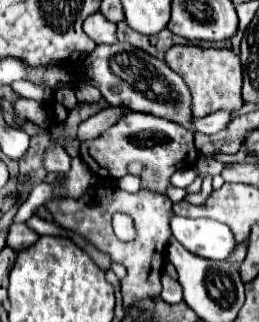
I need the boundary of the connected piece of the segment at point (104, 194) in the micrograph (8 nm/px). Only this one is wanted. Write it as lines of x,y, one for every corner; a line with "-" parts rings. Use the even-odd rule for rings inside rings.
93,186
93,190
87,190
85,198
51,200
45,206
63,228
79,232
97,250
109,254
113,262
119,262
127,268
127,276
121,280
123,306
129,306
131,300
135,300
135,298
159,296
161,272
163,272
163,250
161,248
165,248
167,238
171,238
169,222
173,218
173,204
169,202
169,198
165,194
151,192
151,190
145,190
145,188
141,188
135,194
129,194
129,192
123,192
119,188
-
115,212
129,214
135,220
137,238
133,242
121,242
113,234
111,218
113,218

